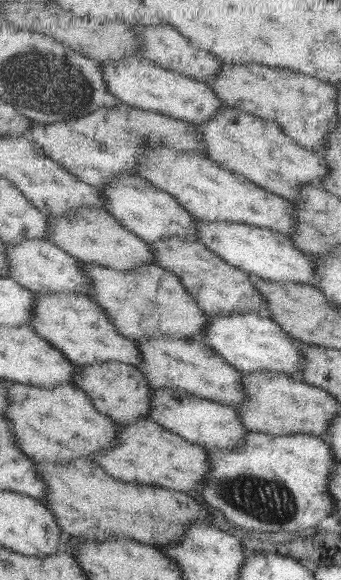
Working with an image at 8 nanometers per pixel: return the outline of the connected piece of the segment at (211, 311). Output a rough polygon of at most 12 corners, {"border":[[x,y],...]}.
{"border":[[197,240],[151,242],[208,316],[267,314],[252,276]]}

